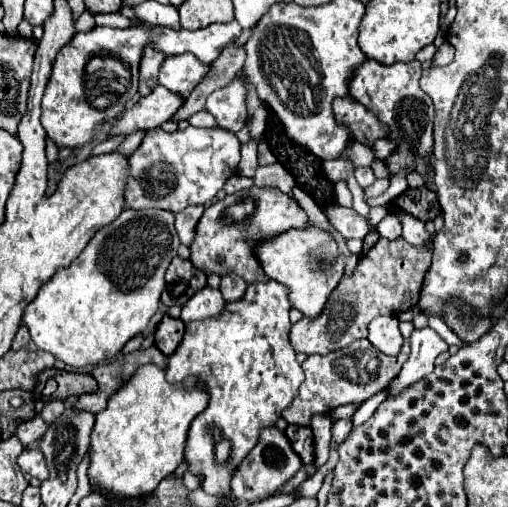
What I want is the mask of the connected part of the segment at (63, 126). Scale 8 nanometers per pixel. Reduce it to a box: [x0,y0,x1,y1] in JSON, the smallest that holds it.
[42,22,240,148]

